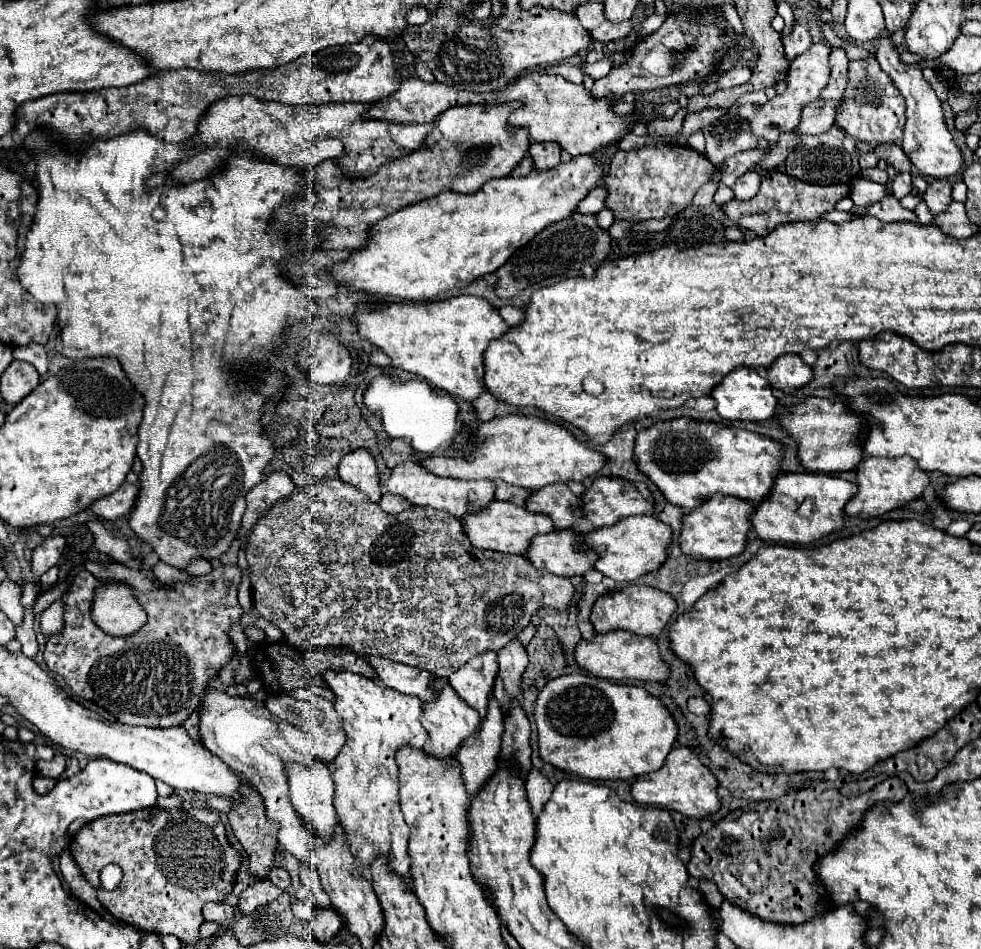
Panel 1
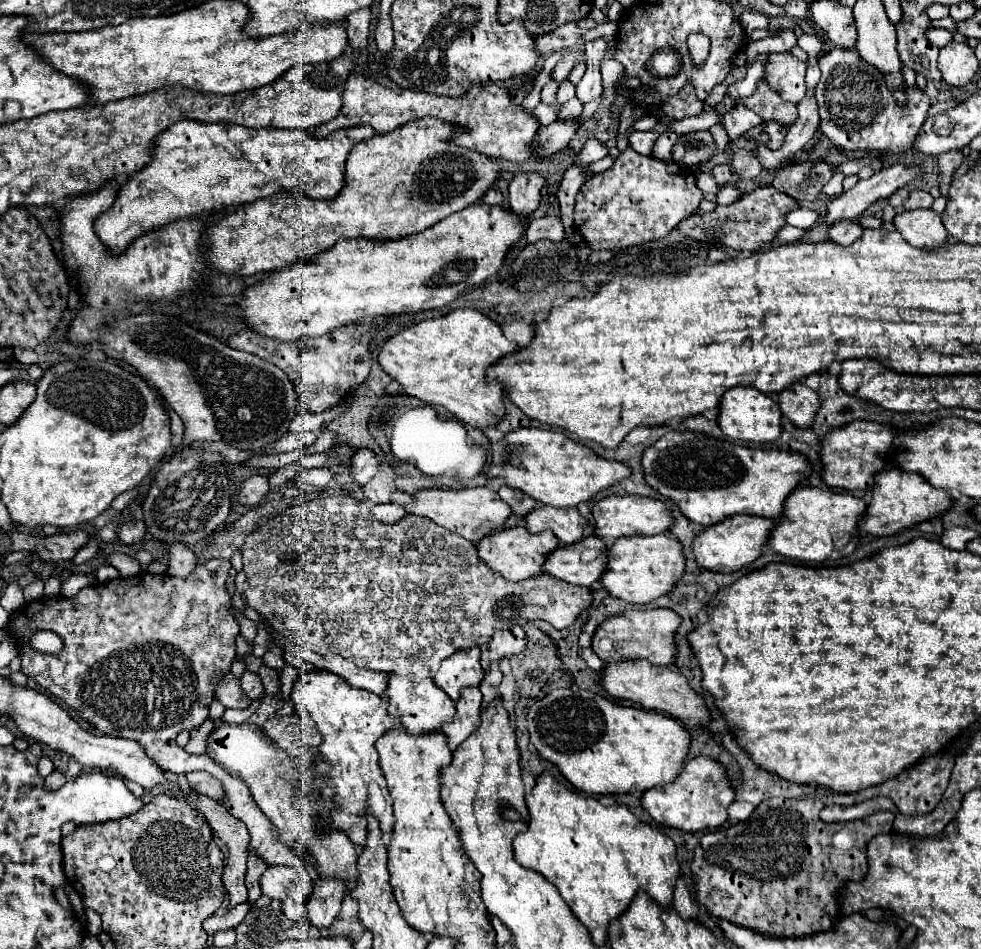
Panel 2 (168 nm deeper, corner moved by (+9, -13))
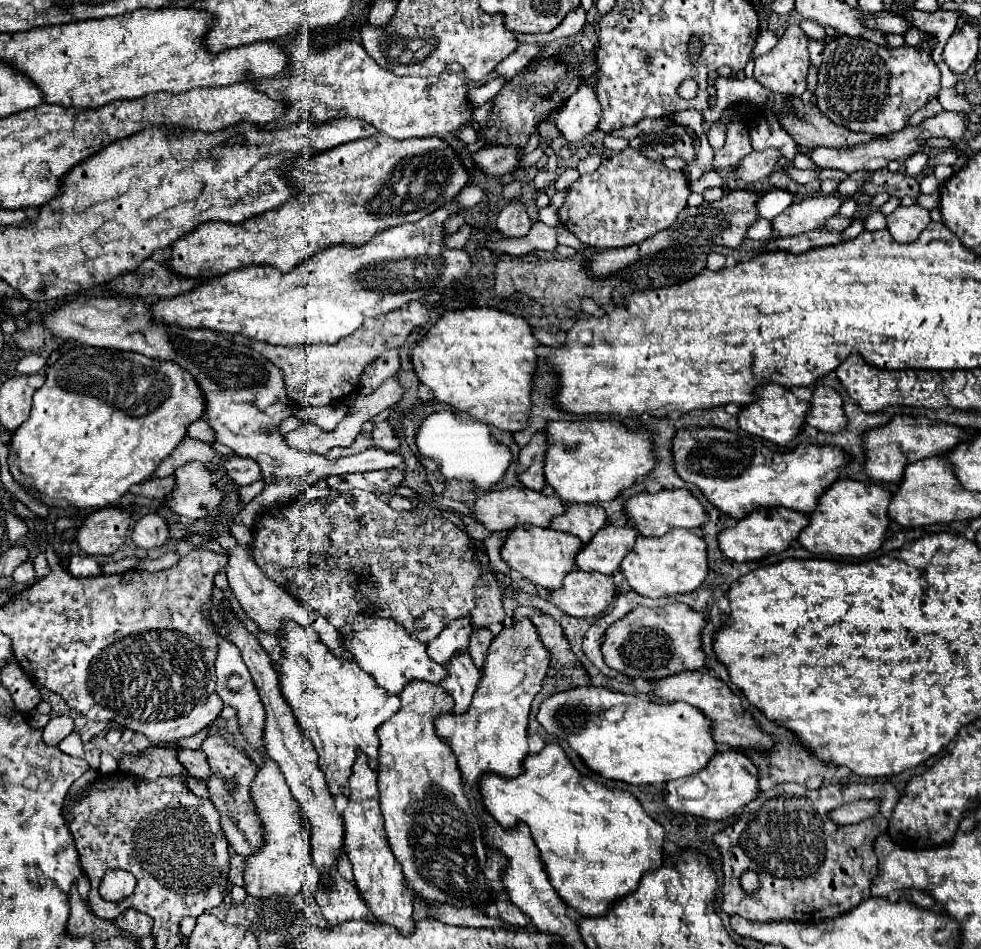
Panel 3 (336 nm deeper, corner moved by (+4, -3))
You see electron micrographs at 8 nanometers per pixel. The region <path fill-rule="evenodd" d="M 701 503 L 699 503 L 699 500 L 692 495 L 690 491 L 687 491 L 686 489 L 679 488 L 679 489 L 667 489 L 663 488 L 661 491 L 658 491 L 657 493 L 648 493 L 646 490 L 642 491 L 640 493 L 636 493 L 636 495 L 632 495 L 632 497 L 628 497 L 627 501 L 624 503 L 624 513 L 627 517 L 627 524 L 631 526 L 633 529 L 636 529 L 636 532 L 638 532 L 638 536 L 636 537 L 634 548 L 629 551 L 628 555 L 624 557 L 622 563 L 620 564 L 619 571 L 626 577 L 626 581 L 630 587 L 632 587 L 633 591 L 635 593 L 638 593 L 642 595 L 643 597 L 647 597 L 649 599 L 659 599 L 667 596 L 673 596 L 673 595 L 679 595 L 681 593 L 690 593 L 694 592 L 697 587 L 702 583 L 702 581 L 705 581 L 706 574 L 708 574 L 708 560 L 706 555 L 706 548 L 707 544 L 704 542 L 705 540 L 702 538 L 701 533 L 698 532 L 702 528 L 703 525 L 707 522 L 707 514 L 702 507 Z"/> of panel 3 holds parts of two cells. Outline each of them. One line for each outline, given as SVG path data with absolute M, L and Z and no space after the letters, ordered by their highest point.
M663 488L657 493L648 493L646 490L632 497L624 503L624 513L627 524L636 529L643 536L661 536L676 528L700 531L707 522L707 514L699 500L686 489Z
M676 528L661 536L638 534L634 548L620 564L619 571L635 593L649 599L659 599L694 592L708 574L707 544L701 533Z

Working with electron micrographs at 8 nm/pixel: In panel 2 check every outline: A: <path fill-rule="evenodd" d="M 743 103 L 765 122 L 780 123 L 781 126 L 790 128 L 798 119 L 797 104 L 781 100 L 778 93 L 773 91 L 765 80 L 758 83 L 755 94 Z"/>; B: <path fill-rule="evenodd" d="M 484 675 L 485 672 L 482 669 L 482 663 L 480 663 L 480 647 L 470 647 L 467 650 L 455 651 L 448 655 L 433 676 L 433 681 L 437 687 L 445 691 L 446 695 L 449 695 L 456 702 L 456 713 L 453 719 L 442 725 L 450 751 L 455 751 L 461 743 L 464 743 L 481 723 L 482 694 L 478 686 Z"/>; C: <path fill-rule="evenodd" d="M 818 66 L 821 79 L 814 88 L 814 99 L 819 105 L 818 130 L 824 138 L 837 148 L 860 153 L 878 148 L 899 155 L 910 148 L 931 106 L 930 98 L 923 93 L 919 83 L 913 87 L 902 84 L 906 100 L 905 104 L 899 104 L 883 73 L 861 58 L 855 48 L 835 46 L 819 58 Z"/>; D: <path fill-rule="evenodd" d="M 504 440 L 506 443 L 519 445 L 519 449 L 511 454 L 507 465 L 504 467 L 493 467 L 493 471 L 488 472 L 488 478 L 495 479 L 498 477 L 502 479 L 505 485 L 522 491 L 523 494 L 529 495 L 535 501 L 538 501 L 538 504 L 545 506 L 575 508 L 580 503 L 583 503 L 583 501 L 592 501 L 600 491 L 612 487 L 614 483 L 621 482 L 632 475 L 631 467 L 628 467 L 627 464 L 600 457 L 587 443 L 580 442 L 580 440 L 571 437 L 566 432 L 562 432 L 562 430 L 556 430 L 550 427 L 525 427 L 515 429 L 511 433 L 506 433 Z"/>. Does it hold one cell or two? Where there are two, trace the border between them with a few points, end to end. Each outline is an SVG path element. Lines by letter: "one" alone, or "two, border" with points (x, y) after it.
A: one
B: two, border (477, 687), (464, 686), (459, 691), (457, 701)
C: one
D: one

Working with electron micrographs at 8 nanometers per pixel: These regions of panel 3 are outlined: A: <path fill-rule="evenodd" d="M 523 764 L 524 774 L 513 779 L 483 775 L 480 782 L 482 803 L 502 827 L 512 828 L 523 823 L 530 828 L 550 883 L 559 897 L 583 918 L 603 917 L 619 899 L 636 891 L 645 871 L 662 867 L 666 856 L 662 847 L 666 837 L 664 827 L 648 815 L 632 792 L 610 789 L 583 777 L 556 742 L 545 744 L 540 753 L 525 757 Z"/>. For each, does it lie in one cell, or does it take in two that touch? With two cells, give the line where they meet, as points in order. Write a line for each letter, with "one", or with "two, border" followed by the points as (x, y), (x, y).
A: one

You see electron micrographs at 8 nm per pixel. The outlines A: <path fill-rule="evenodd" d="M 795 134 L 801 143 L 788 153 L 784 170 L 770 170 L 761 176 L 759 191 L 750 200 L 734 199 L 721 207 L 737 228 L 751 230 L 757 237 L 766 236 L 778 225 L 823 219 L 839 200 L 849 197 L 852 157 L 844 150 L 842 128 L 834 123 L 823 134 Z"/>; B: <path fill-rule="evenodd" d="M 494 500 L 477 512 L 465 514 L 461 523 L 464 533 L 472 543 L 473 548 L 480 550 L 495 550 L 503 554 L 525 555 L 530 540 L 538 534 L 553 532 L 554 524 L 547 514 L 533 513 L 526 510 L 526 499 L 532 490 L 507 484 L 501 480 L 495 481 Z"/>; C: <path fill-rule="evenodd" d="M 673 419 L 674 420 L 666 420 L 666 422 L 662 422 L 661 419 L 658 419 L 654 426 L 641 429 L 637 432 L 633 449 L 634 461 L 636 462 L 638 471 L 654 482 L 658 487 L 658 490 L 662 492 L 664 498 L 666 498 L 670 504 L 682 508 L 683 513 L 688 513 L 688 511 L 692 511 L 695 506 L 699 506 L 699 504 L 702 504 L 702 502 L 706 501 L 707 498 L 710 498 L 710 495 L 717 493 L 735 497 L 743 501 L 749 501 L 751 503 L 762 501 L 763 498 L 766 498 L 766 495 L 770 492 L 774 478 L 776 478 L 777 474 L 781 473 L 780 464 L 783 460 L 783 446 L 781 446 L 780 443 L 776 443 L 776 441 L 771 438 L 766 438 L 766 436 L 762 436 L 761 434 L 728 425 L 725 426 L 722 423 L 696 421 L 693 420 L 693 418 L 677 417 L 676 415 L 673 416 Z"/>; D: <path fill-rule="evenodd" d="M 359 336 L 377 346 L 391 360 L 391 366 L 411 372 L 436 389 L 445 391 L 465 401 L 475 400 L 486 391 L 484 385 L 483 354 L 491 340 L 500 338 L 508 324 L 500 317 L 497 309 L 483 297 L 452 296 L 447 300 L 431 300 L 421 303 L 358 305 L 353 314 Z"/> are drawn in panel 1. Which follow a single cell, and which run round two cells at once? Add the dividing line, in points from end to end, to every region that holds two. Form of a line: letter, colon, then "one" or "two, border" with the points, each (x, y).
A: two, border (784, 170), (791, 177), (821, 185), (849, 180)
B: two, border (494, 499), (502, 499), (524, 507)
C: one
D: one

